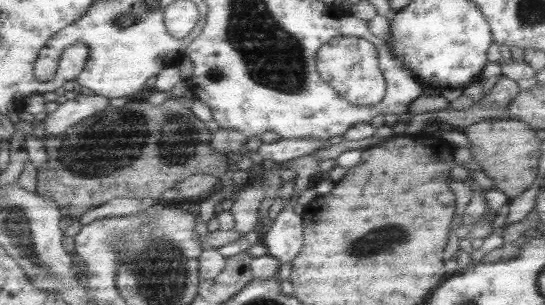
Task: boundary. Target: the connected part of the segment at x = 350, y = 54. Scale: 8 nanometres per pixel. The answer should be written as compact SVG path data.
M339 36L322 45L318 51L317 68L321 77L347 97L353 105L377 105L385 97L385 77L379 69L379 52L373 43L357 36Z

